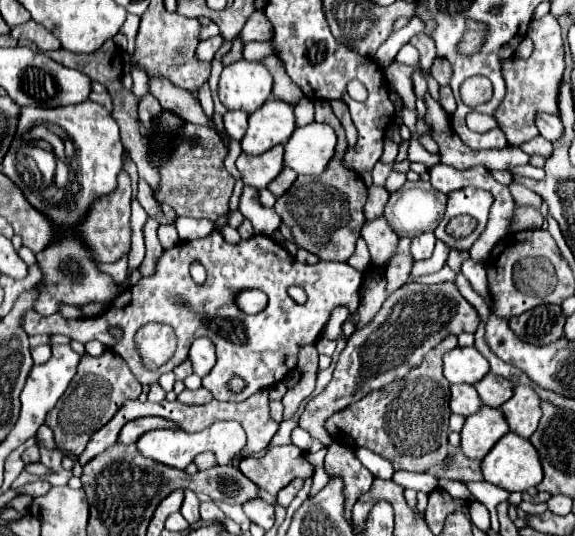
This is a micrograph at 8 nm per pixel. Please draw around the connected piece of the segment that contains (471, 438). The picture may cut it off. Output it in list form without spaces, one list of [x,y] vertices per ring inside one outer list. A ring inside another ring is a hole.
[[[481,407],[469,415],[461,431],[461,451],[469,459],[483,459],[489,449],[509,431],[501,409]]]

